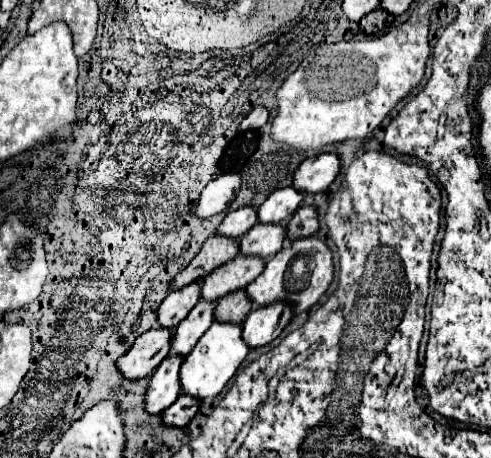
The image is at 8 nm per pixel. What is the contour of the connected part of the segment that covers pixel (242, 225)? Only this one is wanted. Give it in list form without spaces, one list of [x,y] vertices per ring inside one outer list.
[[[243,206],[235,212],[229,212],[225,220],[219,224],[217,232],[229,238],[239,238],[255,224],[257,224],[257,210],[253,206]]]

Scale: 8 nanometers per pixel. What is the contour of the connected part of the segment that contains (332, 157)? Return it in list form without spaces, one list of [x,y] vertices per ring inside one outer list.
[[[335,152],[307,158],[295,170],[293,186],[301,188],[301,192],[311,192],[311,194],[323,192],[337,178],[339,170],[341,170],[341,162]]]

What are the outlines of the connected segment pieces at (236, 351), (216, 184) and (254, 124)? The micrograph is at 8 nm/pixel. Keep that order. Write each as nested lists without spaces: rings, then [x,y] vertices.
[[[217,322],[201,336],[199,344],[187,354],[183,366],[181,366],[181,386],[185,394],[191,394],[199,400],[215,398],[223,386],[231,380],[231,376],[237,372],[241,362],[245,360],[249,352],[249,346],[241,338],[241,326],[229,324],[229,322]]]
[[[227,172],[211,180],[205,190],[201,192],[201,200],[197,204],[197,216],[209,218],[213,214],[219,214],[227,210],[227,206],[233,202],[237,190],[241,186],[241,176],[237,172]]]
[[[255,106],[255,108],[245,116],[245,120],[241,122],[241,130],[261,128],[267,120],[269,120],[269,110],[267,110],[265,106]]]

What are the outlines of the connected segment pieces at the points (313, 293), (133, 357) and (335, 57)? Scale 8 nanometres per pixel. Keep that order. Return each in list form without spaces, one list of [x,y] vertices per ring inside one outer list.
[[[309,236],[301,240],[287,240],[285,246],[267,260],[267,266],[261,276],[257,276],[245,292],[253,300],[253,306],[267,306],[275,300],[289,300],[297,314],[311,308],[329,288],[333,280],[333,260],[331,250],[319,236]]]
[[[167,328],[147,330],[135,340],[133,348],[125,356],[121,356],[121,360],[117,360],[117,368],[123,372],[123,376],[133,380],[151,374],[169,354],[171,336],[173,332]]]
[[[417,8],[407,22],[385,36],[342,40],[317,49],[315,56],[305,58],[279,88],[279,116],[273,120],[271,138],[293,148],[311,150],[373,132],[423,80],[431,54],[427,34],[429,12]]]

